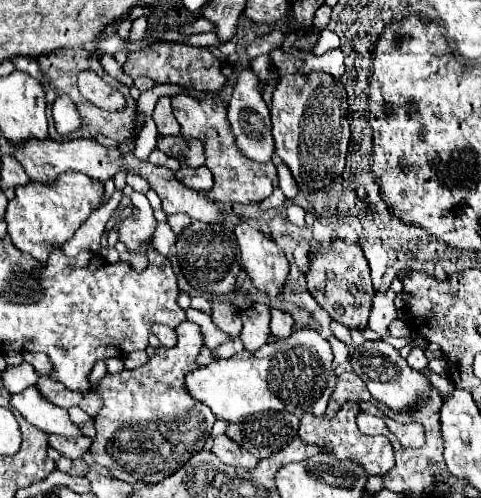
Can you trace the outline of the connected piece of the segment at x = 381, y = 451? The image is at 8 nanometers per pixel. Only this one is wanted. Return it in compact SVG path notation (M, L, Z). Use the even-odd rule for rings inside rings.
M345 403L341 407L341 411L337 411L337 415L333 419L305 415L301 419L299 437L305 443L313 443L319 449L325 449L327 453L333 453L335 459L353 459L359 467L363 467L367 477L385 475L395 465L393 445L383 435L377 435L377 437L361 435L361 431L357 431L357 413L359 413L359 405L357 403Z

